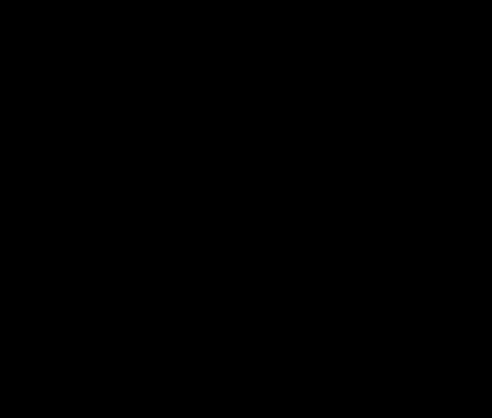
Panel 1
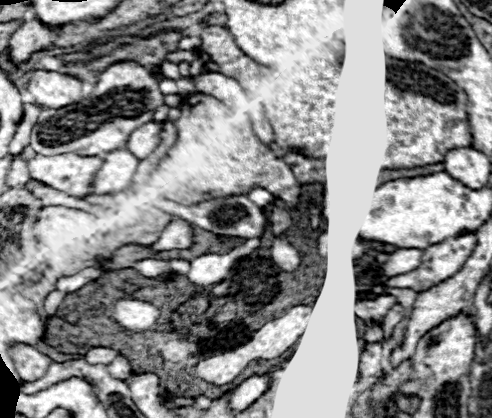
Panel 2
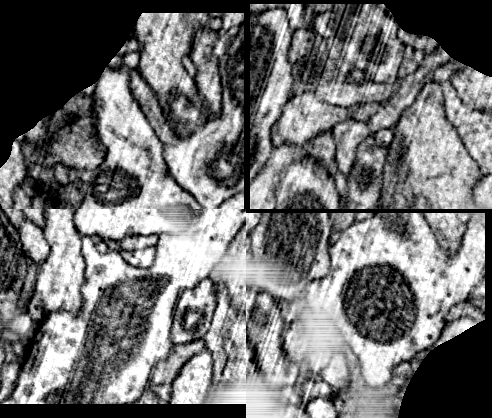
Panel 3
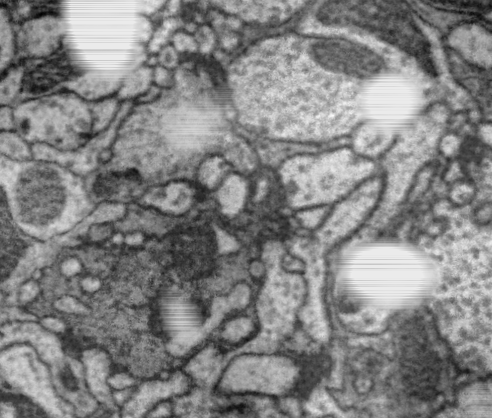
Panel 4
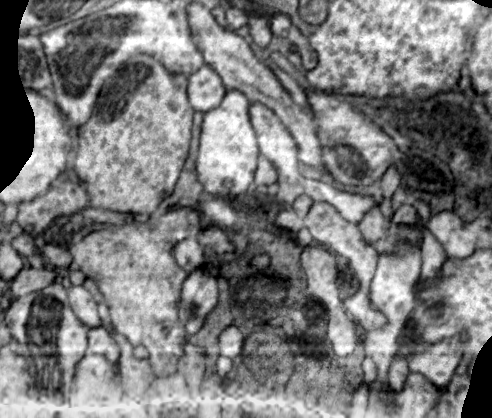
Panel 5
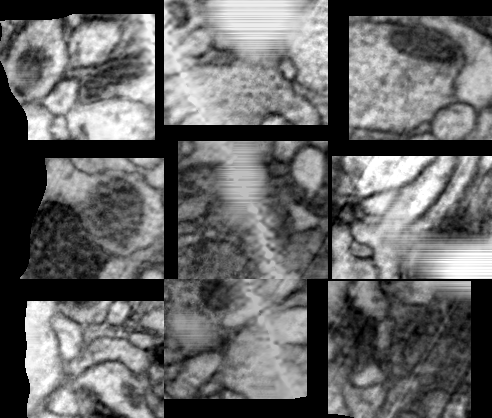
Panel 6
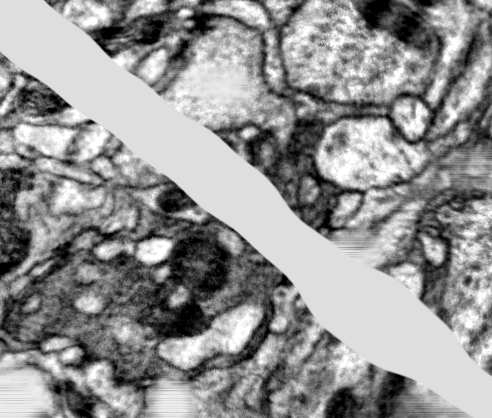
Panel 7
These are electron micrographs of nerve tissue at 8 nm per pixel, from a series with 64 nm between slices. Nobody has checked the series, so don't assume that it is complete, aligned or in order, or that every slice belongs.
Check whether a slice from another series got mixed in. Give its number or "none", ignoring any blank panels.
3

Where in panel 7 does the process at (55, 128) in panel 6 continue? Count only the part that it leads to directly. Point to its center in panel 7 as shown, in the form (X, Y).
(2, 143)

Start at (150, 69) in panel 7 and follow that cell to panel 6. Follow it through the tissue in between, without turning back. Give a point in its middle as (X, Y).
(201, 41)

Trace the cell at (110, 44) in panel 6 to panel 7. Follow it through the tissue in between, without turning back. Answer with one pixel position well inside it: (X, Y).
(82, 13)

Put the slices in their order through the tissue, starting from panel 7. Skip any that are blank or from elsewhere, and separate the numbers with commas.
7, 2, 5, 4, 6

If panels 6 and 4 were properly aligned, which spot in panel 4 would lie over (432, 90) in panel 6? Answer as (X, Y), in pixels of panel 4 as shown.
(353, 106)

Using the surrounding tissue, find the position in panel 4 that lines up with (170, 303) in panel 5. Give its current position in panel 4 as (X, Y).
(158, 170)

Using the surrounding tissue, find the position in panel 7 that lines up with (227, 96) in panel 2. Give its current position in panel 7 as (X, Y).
(249, 18)

